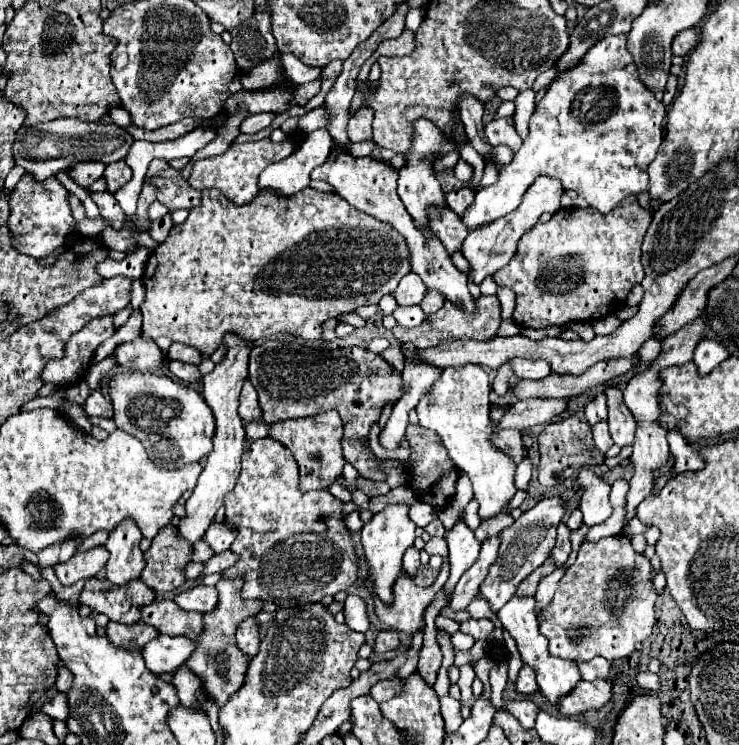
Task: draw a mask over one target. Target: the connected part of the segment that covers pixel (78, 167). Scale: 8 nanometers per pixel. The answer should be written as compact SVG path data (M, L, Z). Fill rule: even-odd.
M86 160L86 162L78 162L74 164L74 168L70 170L70 176L74 178L74 182L82 188L90 186L96 178L100 178L104 174L106 164L96 162L96 160Z

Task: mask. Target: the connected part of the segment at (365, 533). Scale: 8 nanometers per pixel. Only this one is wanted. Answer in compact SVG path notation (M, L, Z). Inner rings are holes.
M388 504L384 510L372 516L370 522L364 524L362 528L362 546L364 546L364 556L370 566L368 582L366 586L370 592L376 592L380 600L390 602L392 600L392 584L402 570L402 554L408 546L414 544L414 530L416 524L408 516L408 504Z

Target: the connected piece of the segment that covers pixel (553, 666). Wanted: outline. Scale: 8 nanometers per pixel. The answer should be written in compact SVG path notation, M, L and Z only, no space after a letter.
M518 596L510 598L506 606L502 608L502 612L498 612L498 620L506 628L506 632L516 640L522 662L528 664L536 672L536 682L538 682L540 692L548 698L550 704L556 704L558 696L564 696L566 692L570 692L570 688L574 688L574 684L580 680L580 672L576 664L562 660L558 656L552 656L548 652L548 640L546 636L538 632L538 620L534 616L534 598L518 598Z

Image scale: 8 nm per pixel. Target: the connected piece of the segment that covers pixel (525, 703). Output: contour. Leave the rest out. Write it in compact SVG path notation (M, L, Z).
M502 700L502 710L514 714L524 728L534 728L538 706L532 700Z

